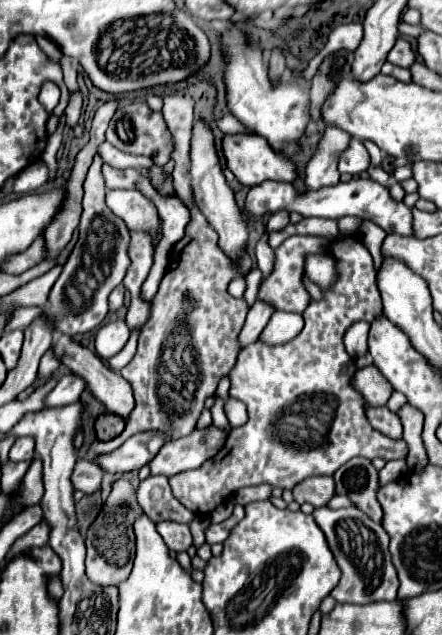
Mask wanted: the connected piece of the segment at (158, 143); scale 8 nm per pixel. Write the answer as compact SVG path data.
M131 102L121 106L107 128L107 142L127 154L143 154L155 160L155 164L163 166L169 162L173 152L173 136L161 116L161 112L153 112L145 102Z

